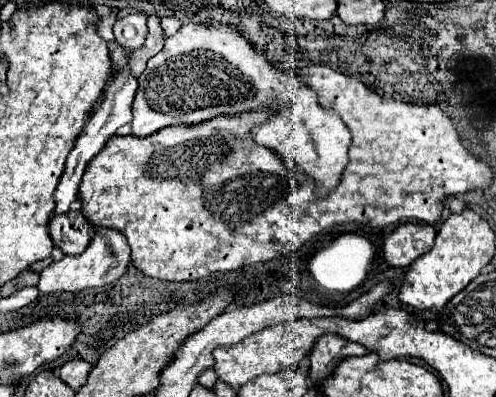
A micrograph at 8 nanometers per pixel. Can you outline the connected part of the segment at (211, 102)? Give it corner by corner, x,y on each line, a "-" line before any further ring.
185,23
173,37
167,37
165,47
149,59
147,69
139,75
131,127
135,137
149,137
171,125
195,125
219,115
239,115
257,109
271,111
271,115
265,123
251,129
253,141
275,151
285,163
289,163
289,167
311,177
317,187
317,197
329,195
337,187
337,181
347,165
347,147
351,141
347,125
335,111
319,105
315,91
301,81
297,71
281,71
245,39
239,27
223,23

